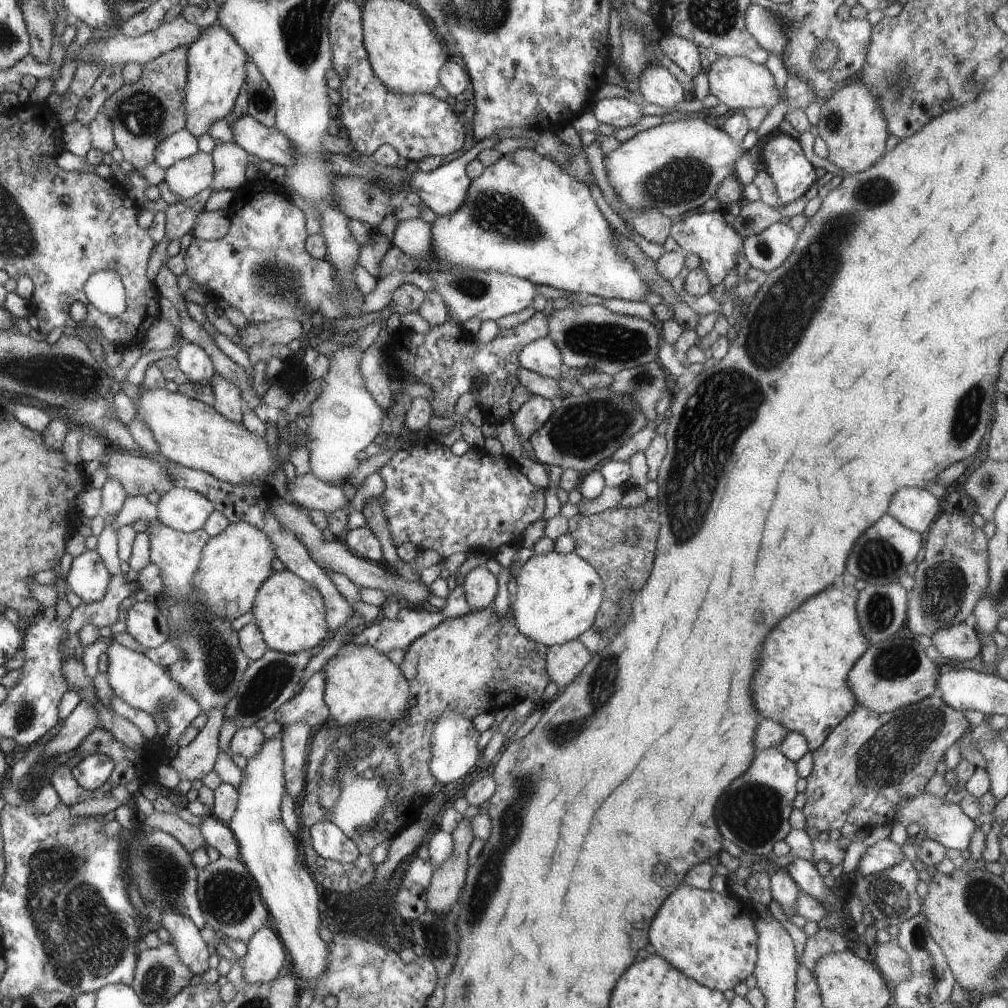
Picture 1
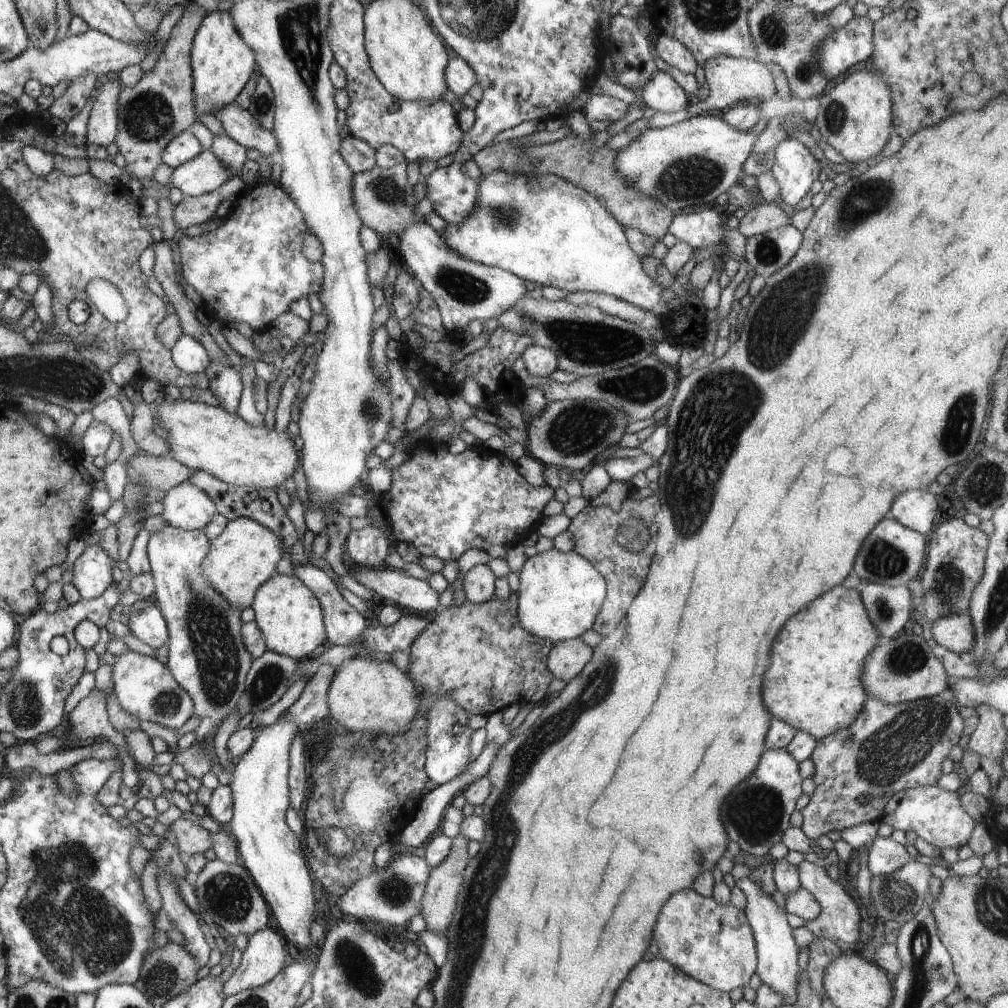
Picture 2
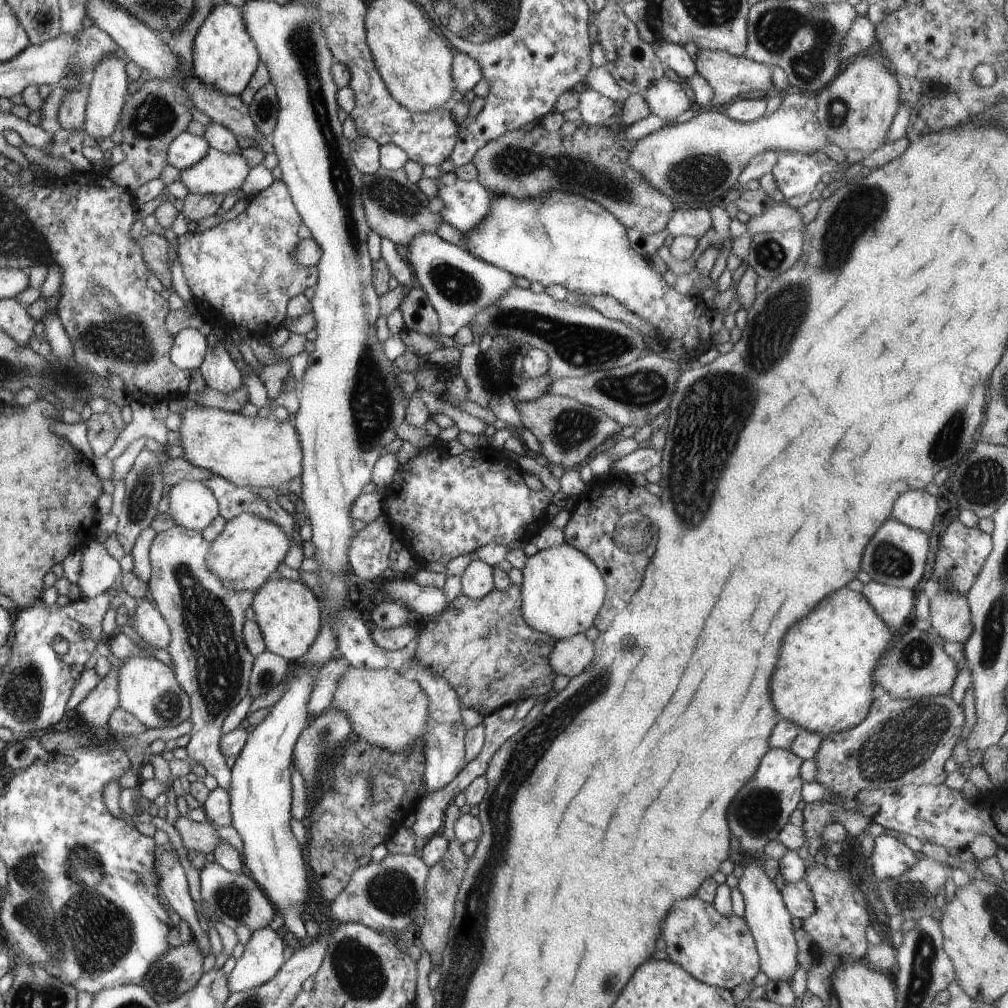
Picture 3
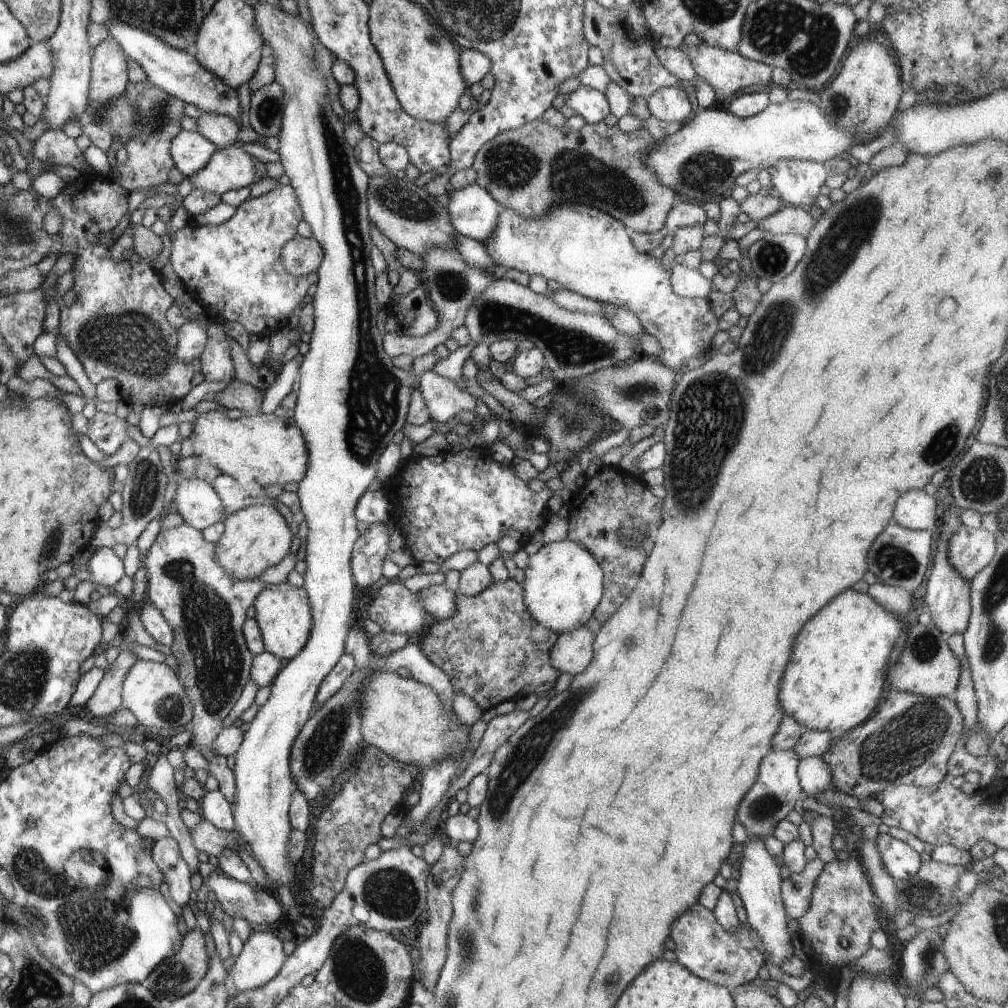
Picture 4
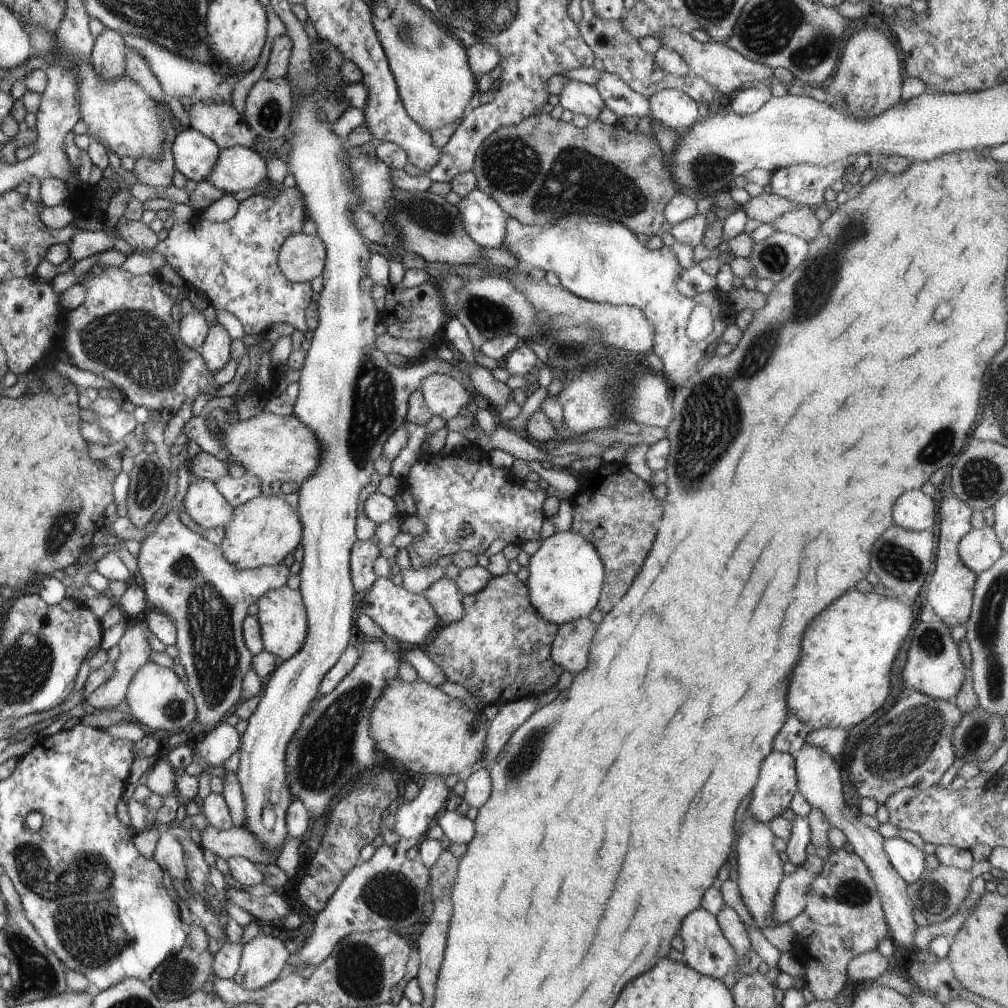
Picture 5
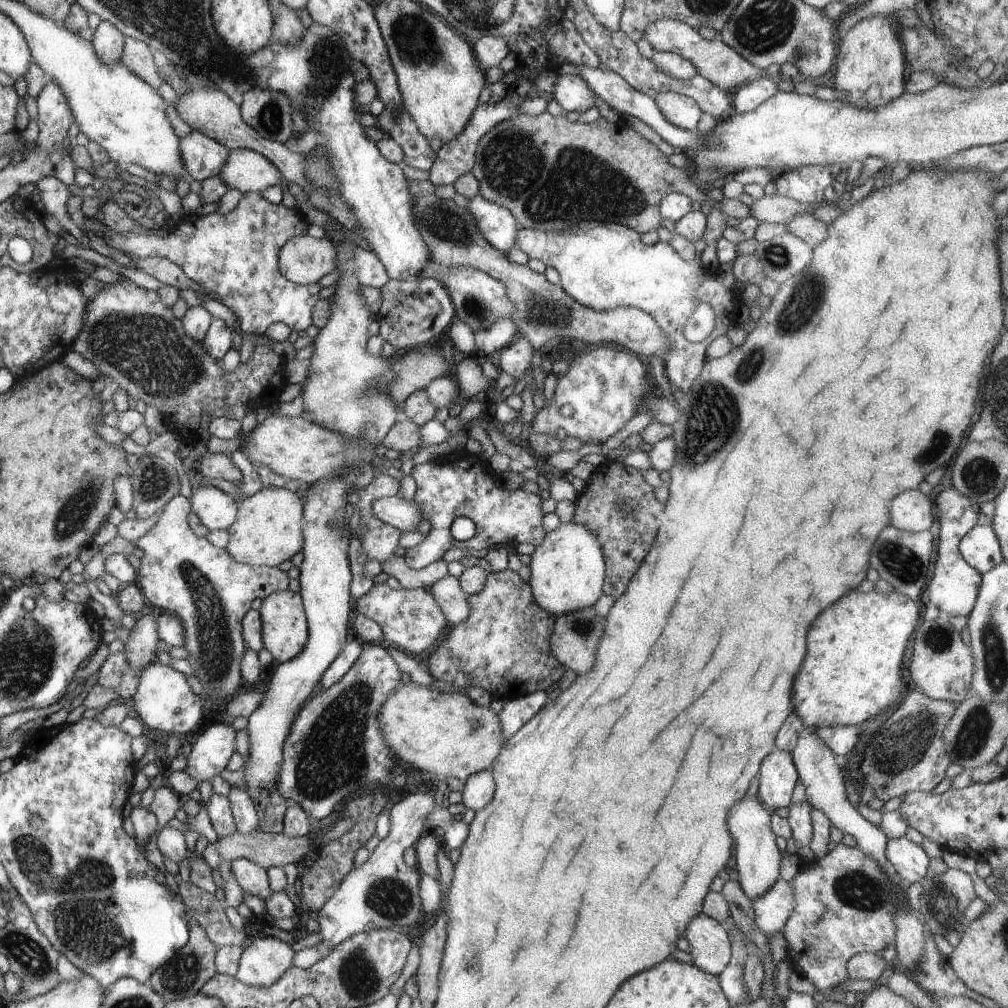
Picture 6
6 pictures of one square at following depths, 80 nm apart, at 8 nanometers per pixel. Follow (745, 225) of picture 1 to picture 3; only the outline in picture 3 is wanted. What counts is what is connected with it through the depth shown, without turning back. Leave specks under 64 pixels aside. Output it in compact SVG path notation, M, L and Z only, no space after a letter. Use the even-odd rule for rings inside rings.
M784 202L775 203L774 206L770 206L770 210L764 210L760 216L752 216L746 223L746 233L751 235L790 230L804 232L806 225L800 210Z

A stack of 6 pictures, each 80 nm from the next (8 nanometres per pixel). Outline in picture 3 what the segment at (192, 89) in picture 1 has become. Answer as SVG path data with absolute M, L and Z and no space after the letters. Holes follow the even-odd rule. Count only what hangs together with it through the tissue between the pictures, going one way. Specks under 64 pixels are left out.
M227 2L214 6L193 41L192 69L202 78L202 82L216 86L222 94L239 96L249 87L260 63L261 54L246 27L242 8Z

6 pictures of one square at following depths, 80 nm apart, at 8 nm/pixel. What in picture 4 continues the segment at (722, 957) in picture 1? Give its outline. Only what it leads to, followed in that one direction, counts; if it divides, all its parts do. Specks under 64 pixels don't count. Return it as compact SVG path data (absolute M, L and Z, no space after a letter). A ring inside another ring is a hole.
M694 904L672 922L670 938L676 940L676 961L701 980L733 990L753 982L764 965L763 955L754 946L746 924L736 932L726 932L712 911Z

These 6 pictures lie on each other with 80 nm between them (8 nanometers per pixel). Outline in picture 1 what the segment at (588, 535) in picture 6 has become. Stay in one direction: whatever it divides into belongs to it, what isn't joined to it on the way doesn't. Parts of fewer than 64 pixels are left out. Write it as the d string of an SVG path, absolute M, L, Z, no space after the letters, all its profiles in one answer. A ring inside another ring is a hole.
M574 551L533 555L519 568L517 591L511 601L516 628L549 648L562 645L590 629L604 600L605 584L597 570Z

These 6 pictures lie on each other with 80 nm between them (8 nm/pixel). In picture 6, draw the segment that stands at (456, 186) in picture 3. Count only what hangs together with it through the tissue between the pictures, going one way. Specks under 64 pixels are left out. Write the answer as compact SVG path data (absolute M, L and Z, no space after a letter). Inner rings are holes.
M480 194L470 198L466 210L474 216L482 238L486 238L486 242L494 248L506 253L516 246L516 234L523 227L510 210L486 200Z

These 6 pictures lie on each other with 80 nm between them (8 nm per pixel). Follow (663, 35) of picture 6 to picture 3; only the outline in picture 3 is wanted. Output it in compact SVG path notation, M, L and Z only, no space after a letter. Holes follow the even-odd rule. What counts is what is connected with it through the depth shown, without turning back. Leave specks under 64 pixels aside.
M699 50L694 56L694 64L696 64L697 75L702 76L704 80L712 86L714 96L710 100L711 108L717 108L736 100L738 96L742 96L744 92L760 92L760 90L770 90L773 86L772 67L763 63L758 63L745 57L738 57L728 52L718 50Z

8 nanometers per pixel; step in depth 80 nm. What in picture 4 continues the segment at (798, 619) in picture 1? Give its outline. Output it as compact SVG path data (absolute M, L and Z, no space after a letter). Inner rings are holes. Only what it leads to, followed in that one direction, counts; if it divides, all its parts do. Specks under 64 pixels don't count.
M844 590L838 598L830 600L808 620L792 644L792 660L788 662L780 682L780 702L787 716L810 730L828 730L844 735L864 724L878 710L882 693L886 689L888 659L896 638L902 630L902 618L890 614L868 594Z

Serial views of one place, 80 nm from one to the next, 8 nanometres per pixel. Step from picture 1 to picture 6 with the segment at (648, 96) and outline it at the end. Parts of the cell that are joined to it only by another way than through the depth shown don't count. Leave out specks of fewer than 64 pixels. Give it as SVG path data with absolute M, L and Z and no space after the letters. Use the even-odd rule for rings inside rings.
M668 92L660 94L654 100L670 124L691 132L698 132L697 124L703 112L692 98Z

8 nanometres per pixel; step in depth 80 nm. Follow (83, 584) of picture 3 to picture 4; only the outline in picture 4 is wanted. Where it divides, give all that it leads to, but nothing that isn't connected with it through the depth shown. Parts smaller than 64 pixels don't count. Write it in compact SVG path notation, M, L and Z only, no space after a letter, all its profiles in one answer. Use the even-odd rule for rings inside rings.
M107 547L96 549L85 569L90 572L91 582L101 589L105 586L112 590L114 586L117 586L118 580L124 577L122 560L116 556L111 548Z

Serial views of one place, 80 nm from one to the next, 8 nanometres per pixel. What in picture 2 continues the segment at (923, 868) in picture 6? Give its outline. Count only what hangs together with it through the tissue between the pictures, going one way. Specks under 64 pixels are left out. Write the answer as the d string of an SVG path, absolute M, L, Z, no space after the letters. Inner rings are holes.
M877 836L868 852L868 870L873 876L886 876L911 860L905 846L890 837Z

